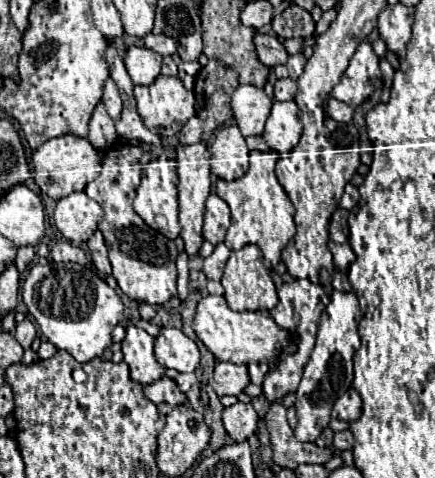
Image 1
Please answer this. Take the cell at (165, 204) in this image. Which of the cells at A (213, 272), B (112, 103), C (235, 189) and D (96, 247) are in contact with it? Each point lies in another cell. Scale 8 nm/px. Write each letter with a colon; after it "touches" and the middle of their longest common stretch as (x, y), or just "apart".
A: apart
B: apart
C: apart
D: apart

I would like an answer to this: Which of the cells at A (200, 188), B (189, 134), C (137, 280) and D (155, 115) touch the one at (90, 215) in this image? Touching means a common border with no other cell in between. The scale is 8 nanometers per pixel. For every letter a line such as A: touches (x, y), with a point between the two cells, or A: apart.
A: apart
B: apart
C: touches (99, 205)
D: apart

